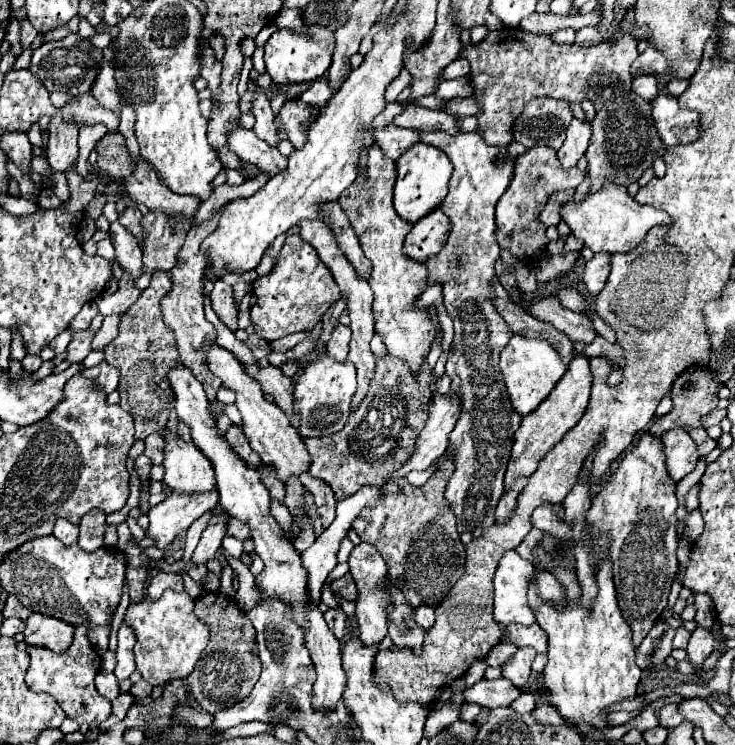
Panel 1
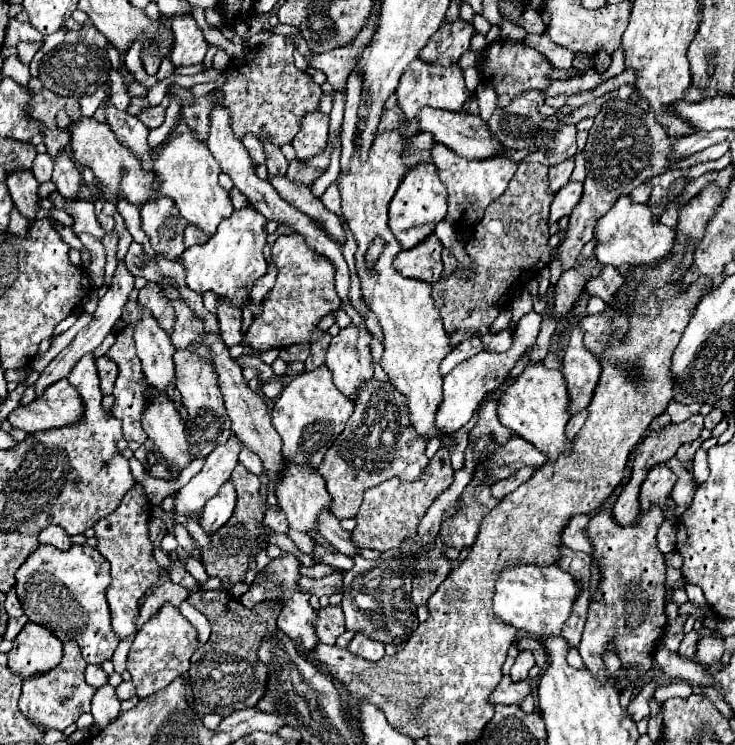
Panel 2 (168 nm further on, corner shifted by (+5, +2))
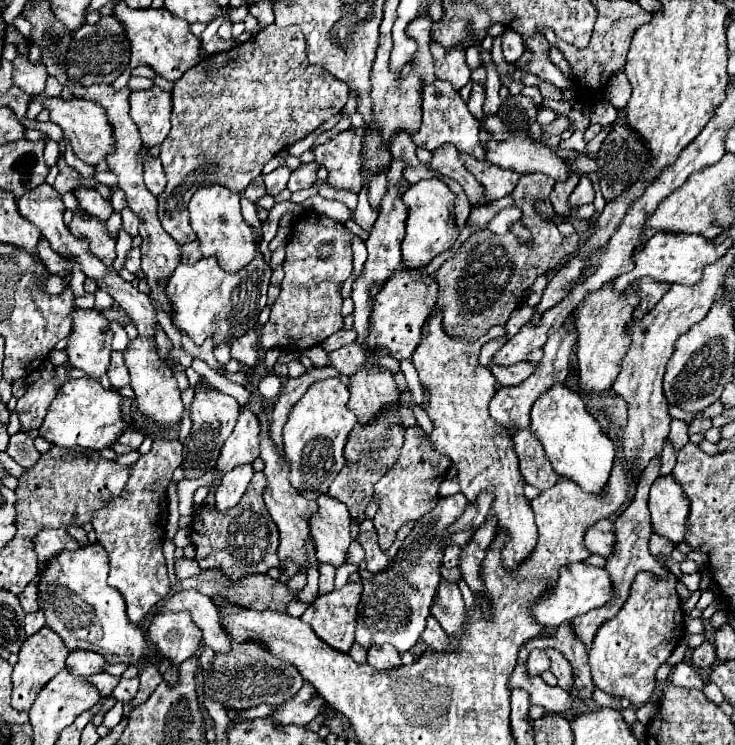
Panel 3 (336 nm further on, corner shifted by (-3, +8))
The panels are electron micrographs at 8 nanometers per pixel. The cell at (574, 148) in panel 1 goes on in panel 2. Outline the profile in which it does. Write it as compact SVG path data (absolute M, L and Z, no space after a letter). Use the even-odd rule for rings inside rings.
M567 158L559 164L553 164L549 168L549 182L551 182L551 192L557 192L561 190L567 182L569 182L569 176L573 172L573 166L575 166L575 158Z

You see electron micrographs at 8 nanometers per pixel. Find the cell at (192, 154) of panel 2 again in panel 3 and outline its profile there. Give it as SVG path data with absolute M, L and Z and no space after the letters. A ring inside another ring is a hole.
M219 184L205 186L193 194L189 202L189 214L191 214L191 228L199 238L197 240L199 252L203 258L215 256L219 266L229 274L239 272L243 266L247 266L255 258L257 254L255 234L241 216L237 192L231 192Z

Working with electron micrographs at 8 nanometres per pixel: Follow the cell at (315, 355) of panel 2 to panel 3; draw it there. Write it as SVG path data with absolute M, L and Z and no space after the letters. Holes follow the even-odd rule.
M327 366L327 368L311 368L307 370L303 376L299 378L291 378L285 382L285 386L281 388L281 394L273 406L273 412L271 412L271 440L275 442L275 446L279 446L279 450L283 450L283 426L287 422L287 414L291 412L291 406L295 406L295 402L299 402L299 398L307 392L307 388L317 382L317 380L323 380L323 378L329 378L329 376L339 376L339 372L333 368L333 366Z

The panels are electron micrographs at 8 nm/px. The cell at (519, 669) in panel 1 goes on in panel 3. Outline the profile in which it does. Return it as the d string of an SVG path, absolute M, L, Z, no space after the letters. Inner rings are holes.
M531 650L529 658L527 658L527 672L531 676L541 676L545 670L549 670L551 660L545 654L545 650Z

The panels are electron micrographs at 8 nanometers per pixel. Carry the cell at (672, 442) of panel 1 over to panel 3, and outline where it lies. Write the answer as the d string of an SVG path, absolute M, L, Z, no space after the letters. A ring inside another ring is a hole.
M659 476L649 494L649 512L653 532L671 540L673 544L685 542L689 498L673 476Z

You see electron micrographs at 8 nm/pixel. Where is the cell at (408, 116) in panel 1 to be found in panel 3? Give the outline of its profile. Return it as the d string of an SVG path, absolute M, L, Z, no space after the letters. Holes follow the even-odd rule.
M509 136L503 142L491 140L487 146L487 160L501 168L513 168L519 174L543 172L557 182L567 180L573 168L561 160L543 142L533 142L527 136Z

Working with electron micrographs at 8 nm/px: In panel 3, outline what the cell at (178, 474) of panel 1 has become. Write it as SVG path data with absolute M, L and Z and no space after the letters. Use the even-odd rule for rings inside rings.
M135 338L129 340L127 348L123 350L125 356L125 366L131 374L131 388L135 390L135 400L139 404L139 410L147 416L153 418L159 424L177 424L183 414L183 402L181 402L181 392L177 388L175 376L171 368L157 356L157 346L153 338Z

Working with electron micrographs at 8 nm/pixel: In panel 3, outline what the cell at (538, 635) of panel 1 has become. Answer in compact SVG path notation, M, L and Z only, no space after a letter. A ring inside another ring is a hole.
M547 648L547 656L551 658L551 672L557 676L557 686L561 686L563 690L569 690L573 686L573 674L571 674L571 664L563 658L561 652Z

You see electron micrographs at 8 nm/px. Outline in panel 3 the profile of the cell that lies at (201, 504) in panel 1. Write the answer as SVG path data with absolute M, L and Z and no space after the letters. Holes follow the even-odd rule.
M241 410L235 430L225 440L221 448L221 456L217 460L217 474L227 474L231 468L239 464L251 464L259 458L259 432L261 422L251 410Z

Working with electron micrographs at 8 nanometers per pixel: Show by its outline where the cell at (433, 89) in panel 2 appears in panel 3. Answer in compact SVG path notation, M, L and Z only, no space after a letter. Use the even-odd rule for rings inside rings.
M435 80L433 84L423 88L423 124L411 138L417 148L425 146L429 152L437 150L443 144L453 144L459 152L485 160L485 150L479 146L479 122L473 118L459 92L455 92L453 86L443 80Z

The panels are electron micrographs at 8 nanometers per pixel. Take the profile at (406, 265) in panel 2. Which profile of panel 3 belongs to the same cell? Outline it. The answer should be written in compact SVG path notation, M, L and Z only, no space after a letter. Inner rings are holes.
M423 268L397 270L393 278L389 278L381 292L375 296L371 308L371 350L375 350L375 354L387 350L389 356L395 358L397 362L411 358L421 338L421 326L427 320L427 314L433 310L435 302L437 284L433 280L433 274L425 274Z

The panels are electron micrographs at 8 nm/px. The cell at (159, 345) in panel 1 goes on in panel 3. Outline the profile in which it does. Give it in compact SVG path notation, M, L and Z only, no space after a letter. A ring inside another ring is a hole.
M130 428L127 434L123 434L123 440L121 440L121 444L125 444L125 446L131 446L131 450L139 450L139 446L141 446L141 442L145 440L145 434L143 432L139 432L139 430Z

